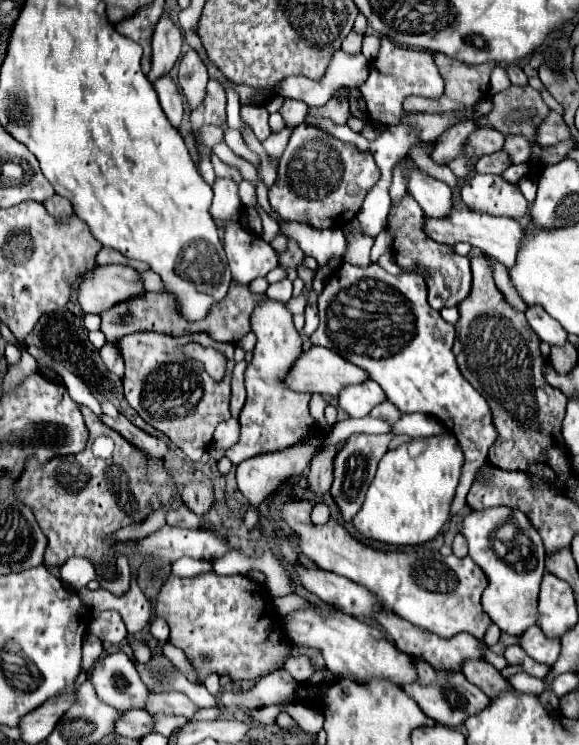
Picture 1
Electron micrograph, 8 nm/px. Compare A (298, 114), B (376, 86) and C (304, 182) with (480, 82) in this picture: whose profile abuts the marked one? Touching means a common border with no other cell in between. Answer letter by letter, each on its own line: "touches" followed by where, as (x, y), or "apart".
A: apart
B: touches (428, 97)
C: apart

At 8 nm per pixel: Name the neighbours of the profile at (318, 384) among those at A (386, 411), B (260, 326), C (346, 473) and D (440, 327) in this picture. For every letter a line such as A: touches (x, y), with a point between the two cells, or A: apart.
A: apart
B: touches (294, 390)
C: apart
D: touches (343, 358)

